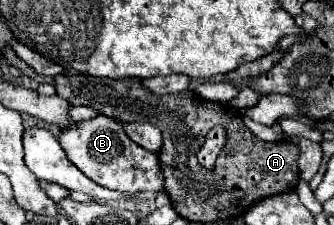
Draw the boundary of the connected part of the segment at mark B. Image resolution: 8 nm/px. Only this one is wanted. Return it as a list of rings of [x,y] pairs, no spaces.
[[[98,116],[88,122],[78,122],[72,128],[64,130],[60,134],[60,146],[64,148],[68,160],[84,172],[90,180],[96,184],[116,190],[116,192],[158,192],[164,188],[164,176],[160,168],[158,154],[152,154],[140,146],[136,146],[122,126],[108,118],[108,116]]]

